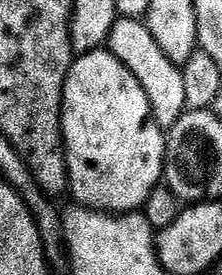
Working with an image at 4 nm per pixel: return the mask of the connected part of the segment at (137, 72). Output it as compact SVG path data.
M119 18L114 22L107 41L108 51L113 53L137 81L143 86L153 106L153 119L163 130L172 130L179 122L181 115L187 111L185 99L185 73L159 46L159 42L151 34L148 23L144 19L130 20Z

